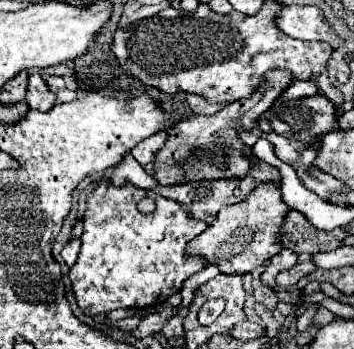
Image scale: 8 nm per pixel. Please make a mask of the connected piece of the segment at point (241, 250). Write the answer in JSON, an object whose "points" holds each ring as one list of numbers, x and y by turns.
{"points":[[260,184,244,202,224,206,214,222,200,234,196,236,188,248,188,256,200,256,208,264,216,264,222,274,246,274,252,268,264,264,270,260,274,254,282,250,280,246,280,226,282,220,288,212,288,206,282,200,280,188,276,184]]}

